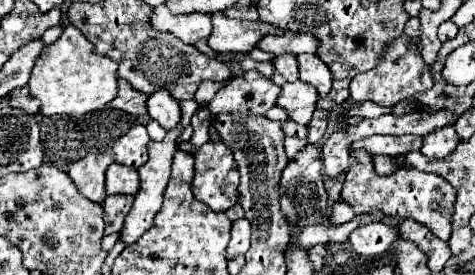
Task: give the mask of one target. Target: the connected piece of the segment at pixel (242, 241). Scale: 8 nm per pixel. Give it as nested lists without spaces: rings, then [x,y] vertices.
[[[243,217],[237,219],[231,227],[231,241],[227,245],[227,259],[233,259],[237,255],[245,255],[249,249],[249,241],[251,241],[251,223]]]

